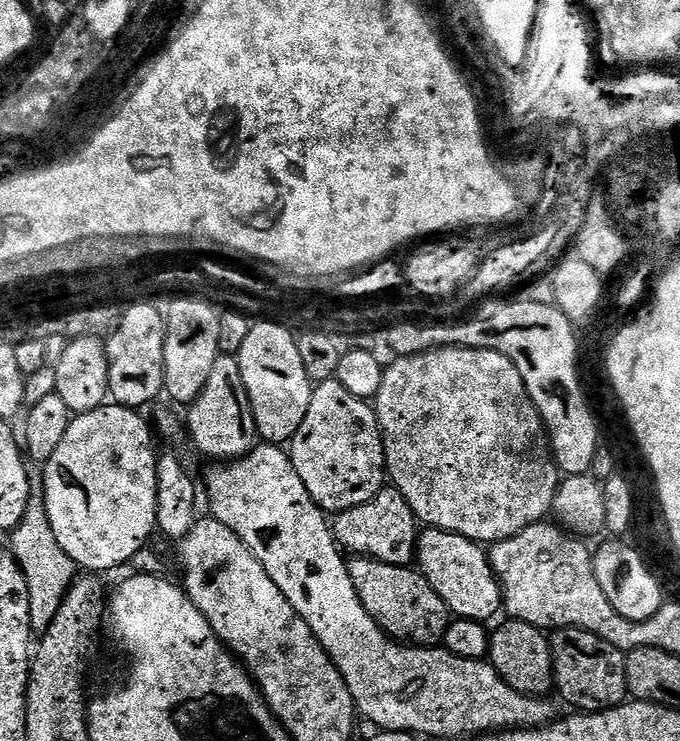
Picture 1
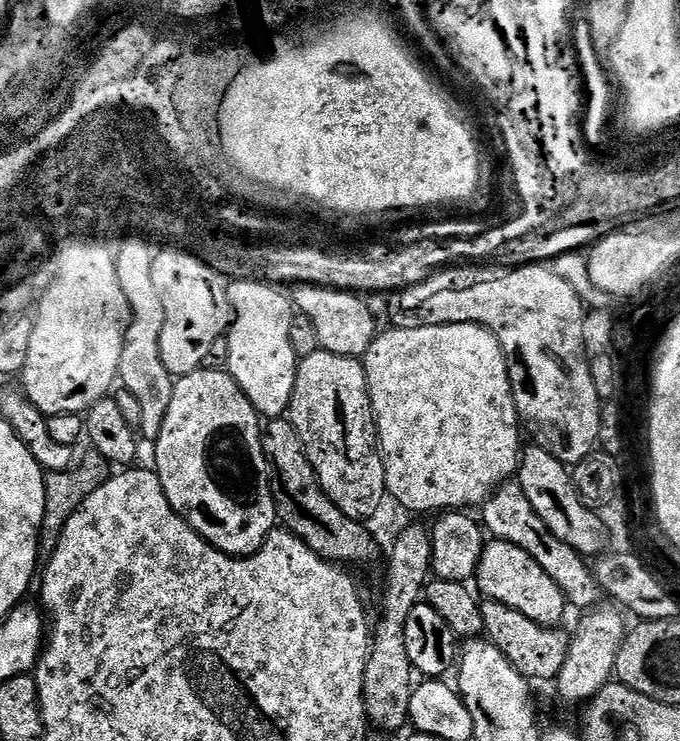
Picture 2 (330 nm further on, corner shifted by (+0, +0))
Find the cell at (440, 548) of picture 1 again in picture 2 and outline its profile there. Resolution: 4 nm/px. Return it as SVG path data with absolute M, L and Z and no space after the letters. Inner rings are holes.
M492 538L485 543L474 584L480 587L481 597L502 602L539 624L556 626L564 616L566 601L558 582L554 582L554 578L550 578L550 574L546 574L530 554L526 554L526 550L505 540Z

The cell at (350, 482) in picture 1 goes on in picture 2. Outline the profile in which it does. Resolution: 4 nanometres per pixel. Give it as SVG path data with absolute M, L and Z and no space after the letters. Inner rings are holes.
M323 350L311 352L306 364L313 380L304 366L297 367L291 422L302 438L304 453L310 458L325 494L342 514L366 522L386 500L386 485L384 458L376 435L376 416L372 413L364 365L355 356L339 356Z

